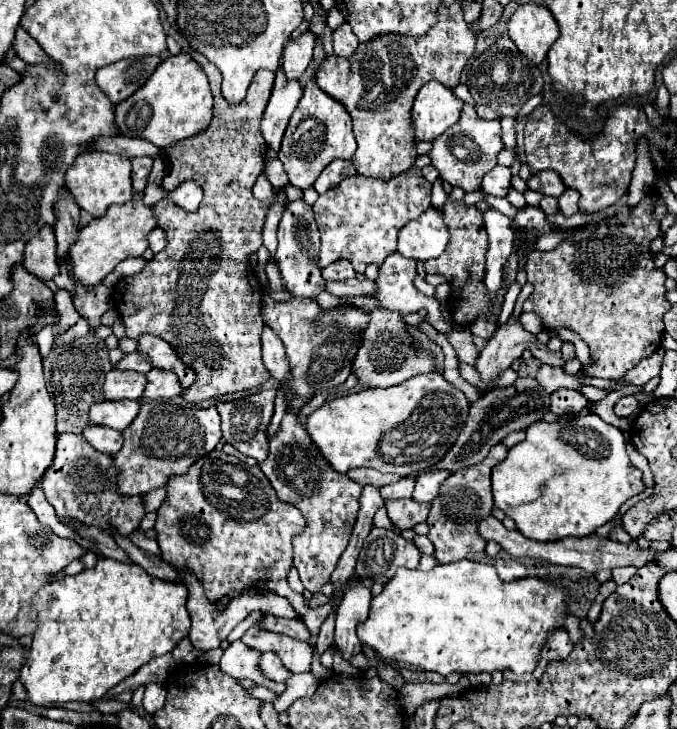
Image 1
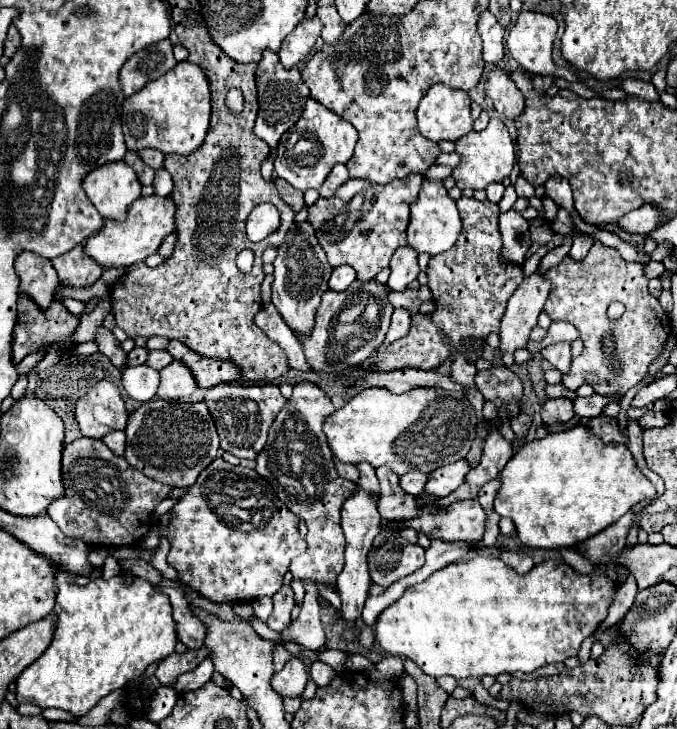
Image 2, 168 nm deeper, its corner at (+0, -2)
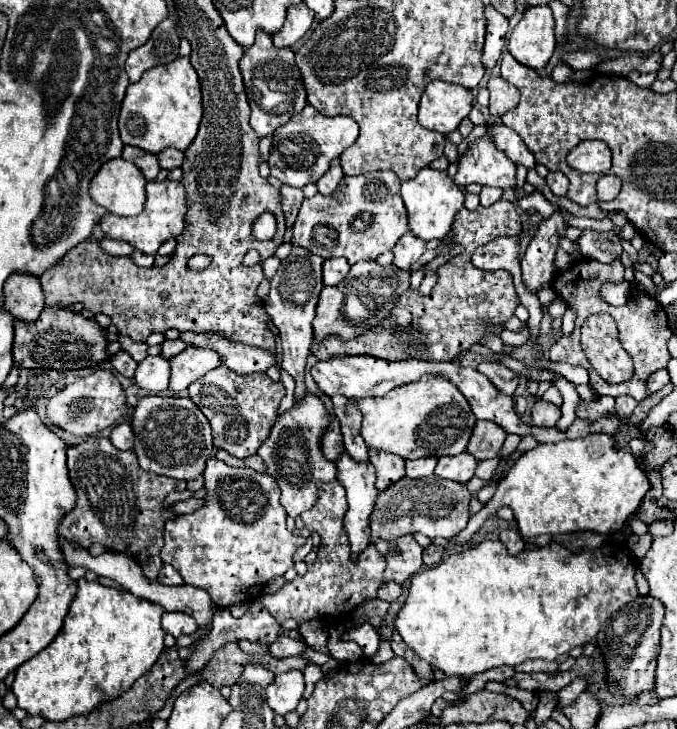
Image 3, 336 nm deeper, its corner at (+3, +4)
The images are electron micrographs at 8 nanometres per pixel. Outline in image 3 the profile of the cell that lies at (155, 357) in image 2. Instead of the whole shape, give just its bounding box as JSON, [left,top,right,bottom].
[161,339,185,357]

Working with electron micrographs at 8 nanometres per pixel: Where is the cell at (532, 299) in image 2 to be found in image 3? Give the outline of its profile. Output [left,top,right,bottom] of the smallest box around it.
[521,213,565,293]

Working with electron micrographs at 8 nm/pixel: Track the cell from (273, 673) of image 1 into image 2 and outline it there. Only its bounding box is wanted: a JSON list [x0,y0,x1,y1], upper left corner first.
[274,645,294,671]

